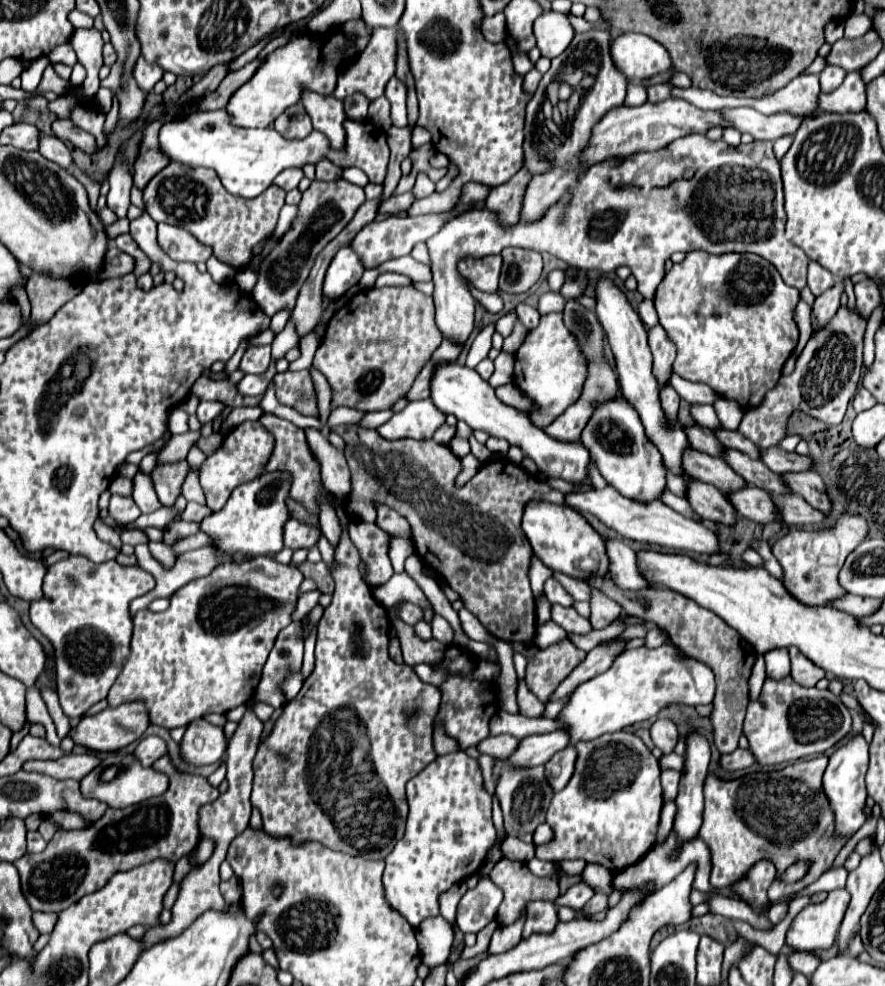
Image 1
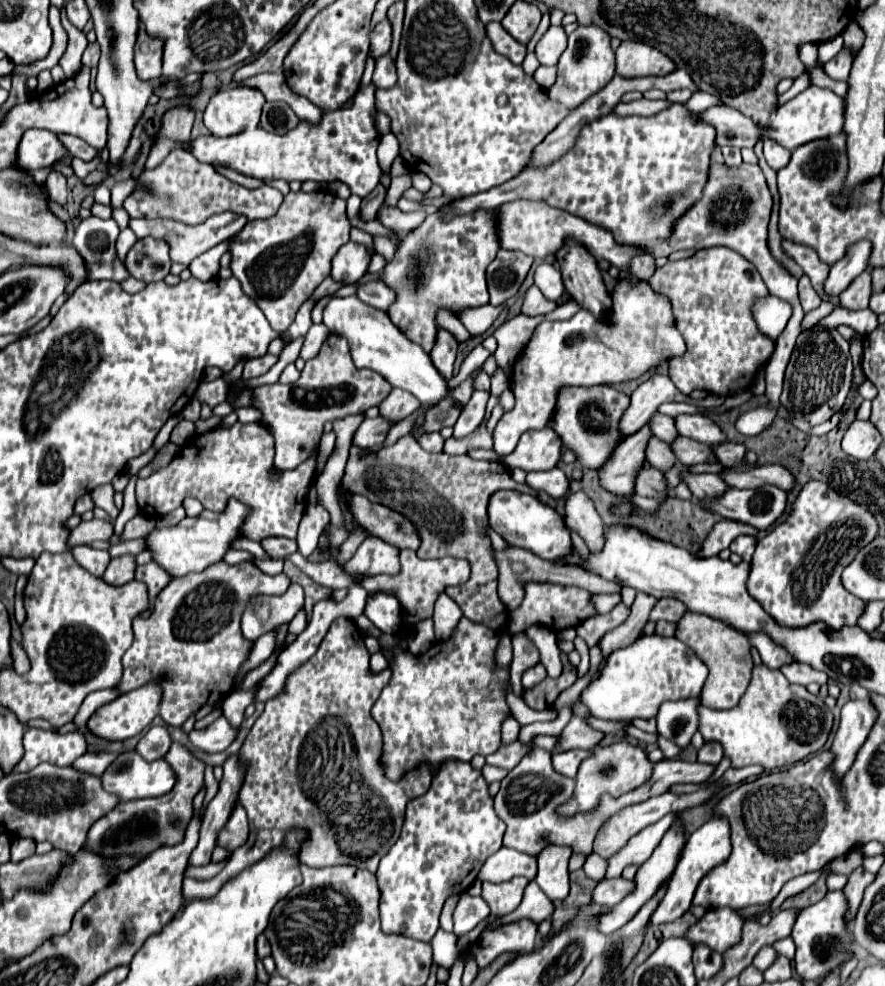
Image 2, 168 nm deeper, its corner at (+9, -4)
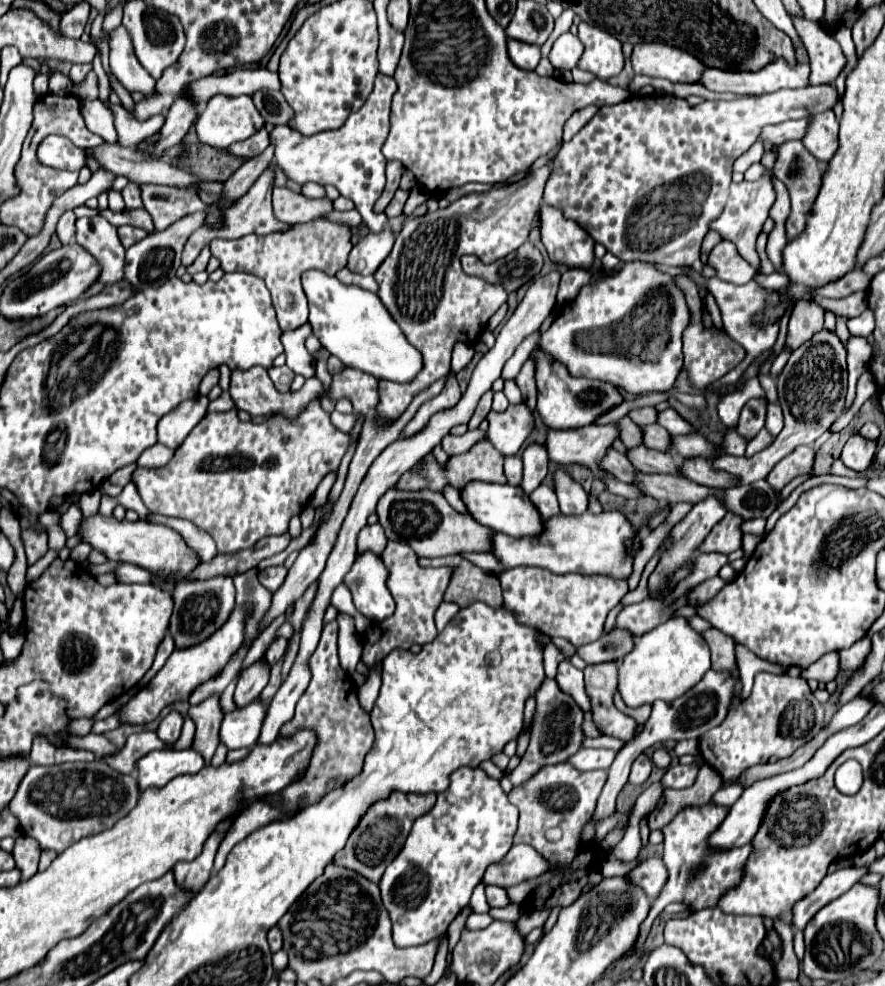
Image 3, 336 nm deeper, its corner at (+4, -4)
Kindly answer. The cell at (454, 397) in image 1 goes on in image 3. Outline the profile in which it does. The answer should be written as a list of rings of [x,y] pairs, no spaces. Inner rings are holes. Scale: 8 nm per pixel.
[[[321,271],[303,273],[303,289],[309,299],[309,323],[321,345],[345,365],[371,373],[377,379],[411,383],[423,369],[421,353],[403,337],[395,319],[375,293],[343,285]]]

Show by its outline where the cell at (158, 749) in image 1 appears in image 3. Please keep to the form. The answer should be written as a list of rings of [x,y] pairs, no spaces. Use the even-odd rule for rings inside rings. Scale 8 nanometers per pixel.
[[[171,711],[157,727],[157,737],[165,743],[165,745],[173,745],[179,739],[179,729],[183,727],[183,717],[175,711]]]

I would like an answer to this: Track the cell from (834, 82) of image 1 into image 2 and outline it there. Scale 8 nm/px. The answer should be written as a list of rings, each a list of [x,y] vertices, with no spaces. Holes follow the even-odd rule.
[[[842,49],[830,63],[824,65],[826,73],[834,79],[840,79],[840,81],[846,81],[848,75],[850,75],[850,67],[852,67],[852,61],[854,61],[854,53],[850,53],[848,49]]]

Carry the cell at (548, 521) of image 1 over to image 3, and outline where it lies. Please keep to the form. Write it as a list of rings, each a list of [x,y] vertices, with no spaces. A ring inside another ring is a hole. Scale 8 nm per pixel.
[[[473,481],[461,491],[461,497],[467,503],[471,517],[481,525],[491,527],[497,533],[503,533],[509,537],[539,537],[539,533],[543,533],[543,519],[537,507],[519,487]]]

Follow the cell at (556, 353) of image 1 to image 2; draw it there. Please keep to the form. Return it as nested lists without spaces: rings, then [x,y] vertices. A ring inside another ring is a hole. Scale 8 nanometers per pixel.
[[[622,279],[614,285],[610,297],[612,297],[612,307],[606,313],[604,321],[596,319],[590,311],[582,309],[570,321],[542,321],[536,327],[534,337],[530,339],[530,343],[526,345],[526,349],[514,363],[512,385],[510,385],[516,397],[514,409],[502,415],[502,419],[498,421],[492,433],[492,441],[494,441],[492,449],[496,455],[500,457],[510,455],[516,449],[522,433],[530,429],[546,427],[548,419],[554,413],[554,397],[560,387],[566,387],[566,385],[590,387],[590,385],[614,385],[614,383],[632,381],[658,369],[664,361],[670,361],[670,357],[678,357],[686,351],[682,335],[674,327],[676,323],[674,323],[670,299],[664,297],[662,293],[656,293],[650,281],[636,281],[634,285],[630,279]]]

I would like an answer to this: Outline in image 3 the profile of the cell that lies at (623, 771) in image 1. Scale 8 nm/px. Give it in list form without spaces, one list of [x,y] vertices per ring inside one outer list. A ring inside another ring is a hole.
[[[641,753],[641,755],[633,761],[633,765],[631,765],[629,783],[631,783],[631,785],[641,785],[641,783],[645,783],[645,779],[647,779],[649,773],[651,773],[651,769],[653,769],[651,757],[649,757],[647,753]]]

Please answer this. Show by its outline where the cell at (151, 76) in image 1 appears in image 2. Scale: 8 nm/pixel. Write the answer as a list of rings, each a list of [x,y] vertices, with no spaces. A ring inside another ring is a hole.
[[[138,25],[138,41],[134,45],[134,65],[142,81],[158,79],[162,71],[162,37],[152,37],[144,25]]]

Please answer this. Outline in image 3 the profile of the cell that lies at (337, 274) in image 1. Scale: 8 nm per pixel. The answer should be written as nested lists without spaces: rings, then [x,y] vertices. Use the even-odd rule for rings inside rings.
[[[385,229],[383,233],[369,233],[367,237],[359,239],[359,243],[351,249],[347,269],[359,275],[373,275],[375,269],[387,259],[393,247],[393,233]]]

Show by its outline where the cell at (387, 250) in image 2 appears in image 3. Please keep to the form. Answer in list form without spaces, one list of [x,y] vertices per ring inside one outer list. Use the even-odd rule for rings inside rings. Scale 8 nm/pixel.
[[[377,73],[375,87],[363,107],[351,117],[347,117],[345,125],[335,131],[321,131],[315,135],[303,135],[291,127],[275,127],[269,131],[269,143],[275,145],[275,165],[283,169],[283,173],[295,183],[315,181],[319,185],[335,185],[343,197],[349,197],[355,203],[355,209],[361,213],[363,221],[369,225],[373,233],[381,233],[389,221],[385,213],[375,213],[373,205],[379,199],[385,187],[385,165],[387,159],[381,153],[383,141],[389,133],[389,107],[391,97],[397,91],[395,79]]]

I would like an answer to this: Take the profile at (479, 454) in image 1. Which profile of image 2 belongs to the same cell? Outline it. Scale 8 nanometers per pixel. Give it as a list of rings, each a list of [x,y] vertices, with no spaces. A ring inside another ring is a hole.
[[[476,391],[472,395],[470,403],[464,407],[462,415],[458,417],[458,421],[454,425],[454,437],[464,437],[464,435],[472,433],[482,423],[488,397],[490,397],[490,393],[486,393],[486,391]]]

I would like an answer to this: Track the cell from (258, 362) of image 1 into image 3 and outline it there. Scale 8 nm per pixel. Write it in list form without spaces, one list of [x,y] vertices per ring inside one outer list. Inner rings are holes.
[[[281,365],[281,367],[269,367],[269,377],[273,379],[275,387],[279,391],[289,391],[291,389],[291,381],[293,381],[293,371],[287,367],[287,365]]]

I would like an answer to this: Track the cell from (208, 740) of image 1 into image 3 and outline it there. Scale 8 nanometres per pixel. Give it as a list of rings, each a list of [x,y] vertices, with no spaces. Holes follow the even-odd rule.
[[[257,699],[243,709],[225,713],[225,717],[221,721],[221,729],[219,729],[219,741],[227,749],[239,749],[239,747],[251,749],[259,737],[265,709],[267,707],[261,705]]]

